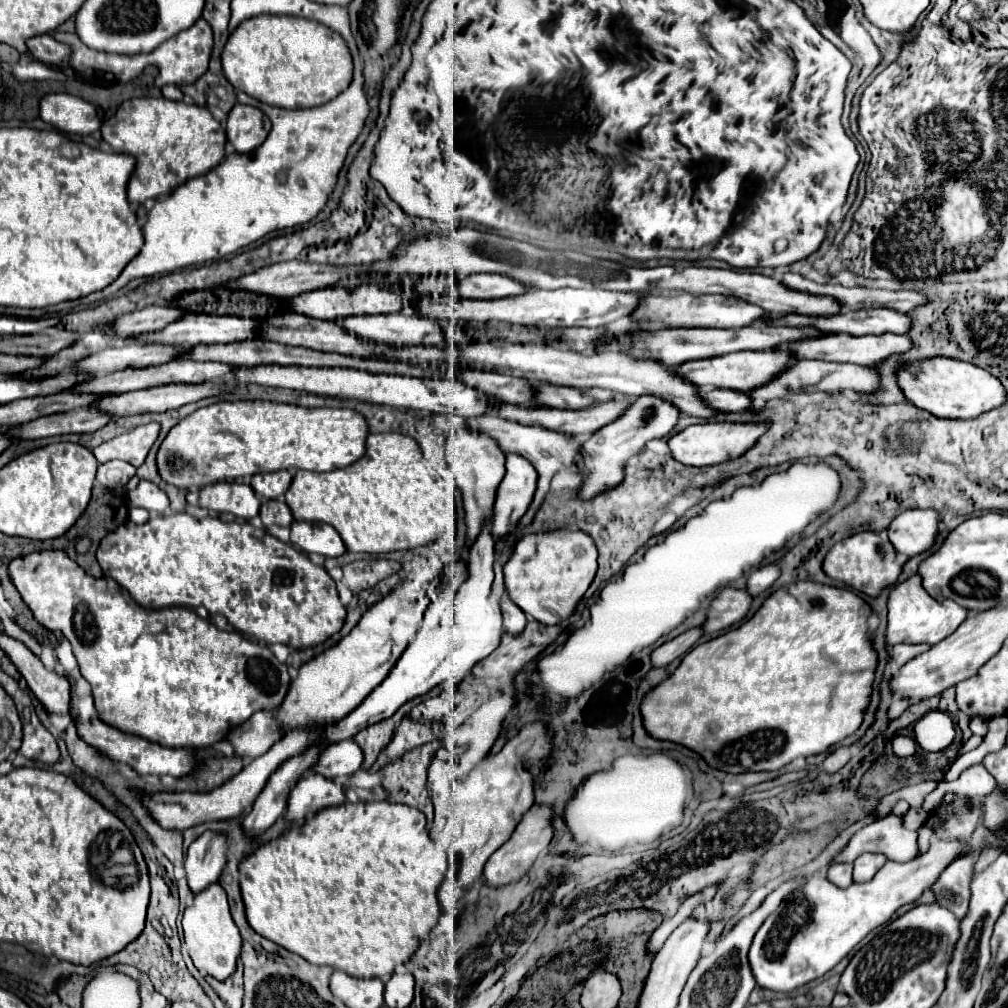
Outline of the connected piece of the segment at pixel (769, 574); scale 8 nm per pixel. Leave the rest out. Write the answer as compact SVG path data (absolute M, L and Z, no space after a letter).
M777 565L759 567L759 569L755 569L755 571L749 573L747 583L745 583L745 591L747 591L751 597L757 597L757 595L763 593L767 587L771 587L777 577L779 577L779 567L777 567Z

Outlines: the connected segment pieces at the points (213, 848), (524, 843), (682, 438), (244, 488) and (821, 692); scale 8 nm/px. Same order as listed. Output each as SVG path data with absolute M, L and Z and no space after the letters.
M205 831L197 837L187 851L185 871L187 883L193 893L203 891L207 885L215 883L225 867L225 857L229 851L229 837L225 833Z
M535 803L529 809L529 813L525 813L525 817L521 817L521 823L517 823L513 837L509 837L509 841L505 845L501 845L501 849L497 849L493 853L493 857L489 857L489 861L485 865L487 883L489 885L505 885L505 883L517 881L521 875L525 875L529 871L533 861L541 853L547 851L551 837L553 837L553 809L549 809L549 805Z
M723 421L723 423L703 423L703 425L691 425L687 429L683 429L681 433L677 433L675 437L669 439L669 449L671 455L685 463L685 465L693 465L693 467L701 467L701 465L717 465L729 459L735 459L739 455L743 455L747 449L751 449L751 445L765 435L769 429L769 421L761 421L761 423L731 423L731 421Z
M215 483L199 491L199 505L215 513L233 513L239 519L251 519L259 513L261 499L251 485Z
M795 581L787 589L777 589L775 593L771 593L763 601L759 611L745 625L741 625L737 629L731 629L725 635L719 635L711 641L705 641L705 643L693 647L683 657L683 661L675 669L675 673L669 679L665 679L663 683L659 683L651 693L645 695L645 699L641 703L641 715L643 715L645 729L655 739L673 741L673 743L679 743L679 745L685 745L685 747L697 751L711 767L717 767L725 773L777 771L777 769L785 767L787 763L791 763L793 759L797 759L801 755L809 757L809 755L825 753L831 745L835 745L841 739L853 735L861 727L863 717L867 713L867 707L871 703L871 691L873 691L875 671L877 671L877 663L879 663L877 651L873 647L871 629L867 625L867 619L869 619L871 613L873 613L871 605L865 603L855 591L849 591L849 589L839 589L839 587L821 585L821 583L813 583L813 581Z

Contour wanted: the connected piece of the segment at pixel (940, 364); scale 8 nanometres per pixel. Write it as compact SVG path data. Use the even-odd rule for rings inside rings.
M929 357L903 365L897 371L897 385L909 403L937 417L973 419L979 413L995 409L1005 401L1005 391L991 373L973 363L957 361L951 357Z

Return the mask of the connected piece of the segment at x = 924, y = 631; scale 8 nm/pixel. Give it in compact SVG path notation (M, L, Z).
M913 575L907 581L897 583L889 595L887 607L889 607L889 623L887 623L887 643L889 645L897 645L897 643L935 645L935 643L943 641L947 635L951 635L967 619L965 607L957 605L955 601L933 599L925 591L921 575Z

